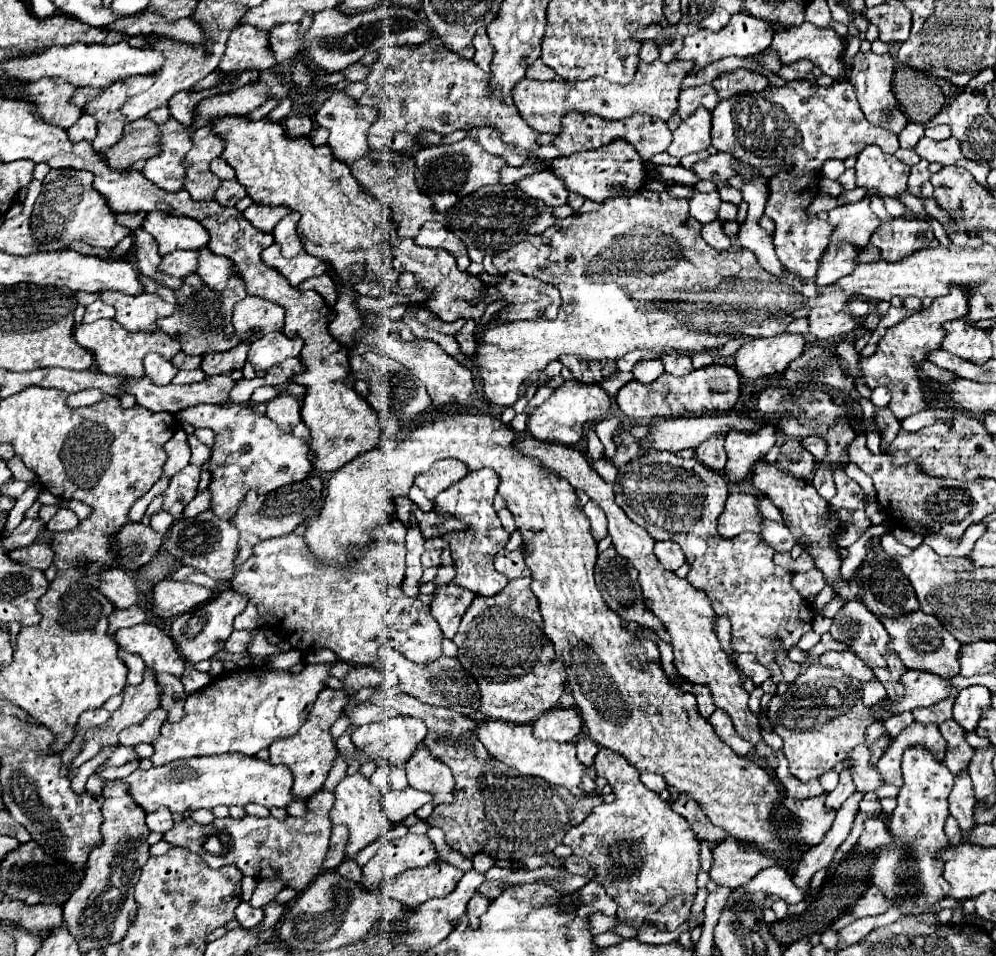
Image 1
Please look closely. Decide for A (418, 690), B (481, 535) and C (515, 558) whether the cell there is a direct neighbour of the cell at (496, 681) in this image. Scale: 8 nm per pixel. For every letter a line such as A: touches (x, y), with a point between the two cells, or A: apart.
A: touches (474, 678)
B: touches (492, 595)
C: touches (518, 577)

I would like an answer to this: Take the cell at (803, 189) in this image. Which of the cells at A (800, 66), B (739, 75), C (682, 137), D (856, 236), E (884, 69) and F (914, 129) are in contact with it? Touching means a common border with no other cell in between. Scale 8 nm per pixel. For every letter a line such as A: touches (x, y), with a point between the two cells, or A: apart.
A: touches (795, 80)
B: touches (745, 92)
C: touches (710, 128)
D: touches (832, 230)
E: touches (863, 112)
F: touches (898, 141)

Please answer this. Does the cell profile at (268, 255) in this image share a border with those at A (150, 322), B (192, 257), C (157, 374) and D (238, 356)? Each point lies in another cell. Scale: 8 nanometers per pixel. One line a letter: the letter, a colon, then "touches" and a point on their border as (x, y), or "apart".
A: apart
B: apart
C: apart
D: apart

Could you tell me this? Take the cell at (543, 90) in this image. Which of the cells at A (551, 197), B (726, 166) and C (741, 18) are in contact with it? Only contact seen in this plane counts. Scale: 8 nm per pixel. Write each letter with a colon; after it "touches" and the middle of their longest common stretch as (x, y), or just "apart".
A: apart
B: apart
C: touches (687, 59)

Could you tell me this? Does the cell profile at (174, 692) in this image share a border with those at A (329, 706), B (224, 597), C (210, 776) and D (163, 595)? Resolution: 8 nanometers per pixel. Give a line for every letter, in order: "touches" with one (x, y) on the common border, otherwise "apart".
A: apart
B: apart
C: apart
D: apart

